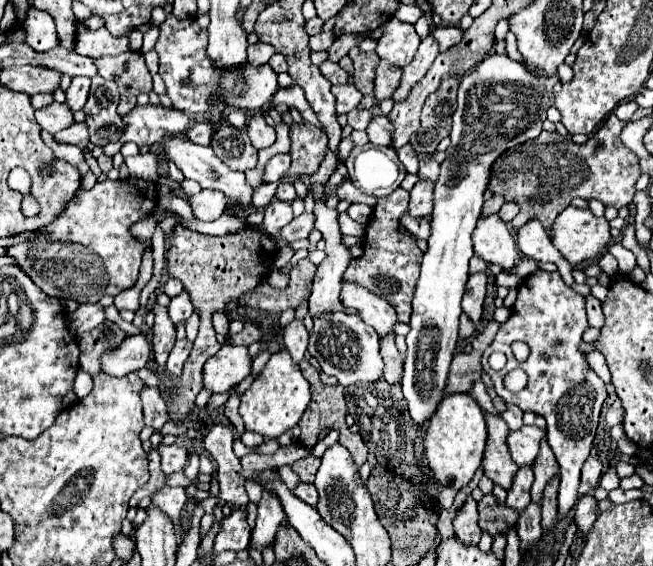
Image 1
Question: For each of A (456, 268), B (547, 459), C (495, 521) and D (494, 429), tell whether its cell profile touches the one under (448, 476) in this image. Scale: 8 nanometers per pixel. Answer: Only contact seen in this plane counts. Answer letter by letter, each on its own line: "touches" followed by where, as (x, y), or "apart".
A: touches (435, 412)
B: apart
C: apart
D: touches (486, 439)

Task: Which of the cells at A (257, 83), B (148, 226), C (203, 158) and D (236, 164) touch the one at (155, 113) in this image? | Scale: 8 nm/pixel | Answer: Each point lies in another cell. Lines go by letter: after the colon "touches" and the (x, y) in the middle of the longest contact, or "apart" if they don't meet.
A: touches (184, 112)
B: apart
C: touches (167, 136)
D: apart

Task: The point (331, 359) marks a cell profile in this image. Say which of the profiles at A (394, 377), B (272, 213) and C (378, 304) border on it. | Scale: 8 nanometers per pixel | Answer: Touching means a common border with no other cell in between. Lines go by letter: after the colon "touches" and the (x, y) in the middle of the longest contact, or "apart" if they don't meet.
A: touches (381, 358)
B: apart
C: touches (369, 326)

